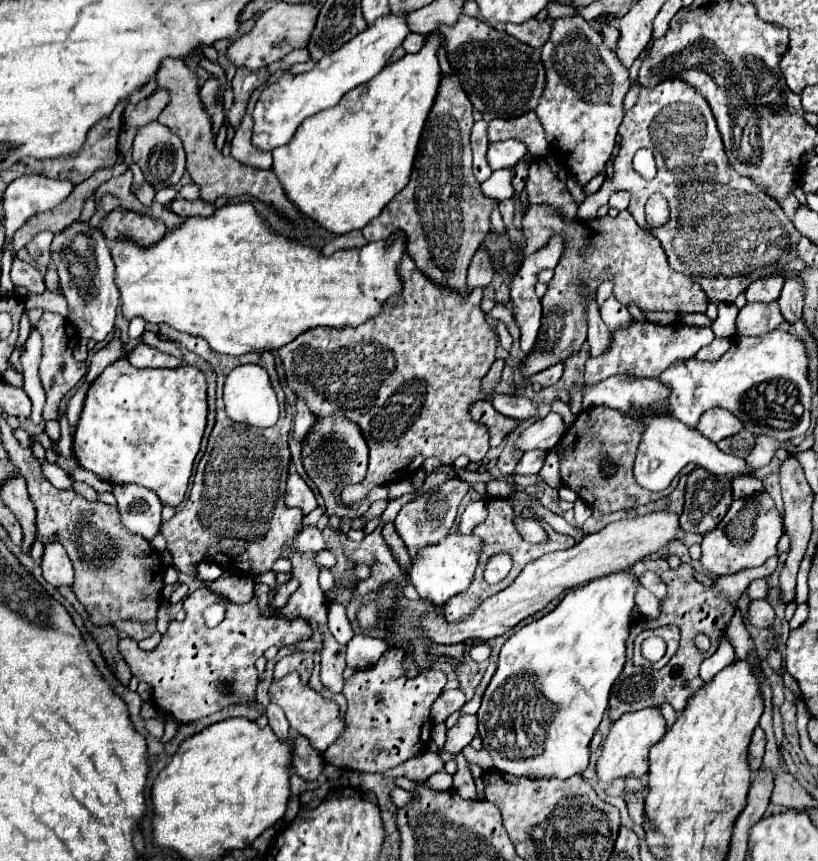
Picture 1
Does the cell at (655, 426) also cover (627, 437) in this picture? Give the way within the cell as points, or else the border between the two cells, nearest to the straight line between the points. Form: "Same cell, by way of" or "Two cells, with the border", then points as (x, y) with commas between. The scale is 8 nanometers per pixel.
Two cells, with the border (642, 421), (645, 425), (644, 434), (633, 464), (633, 474), (639, 486), (648, 491), (664, 491), (686, 465), (694, 463), (696, 467)

